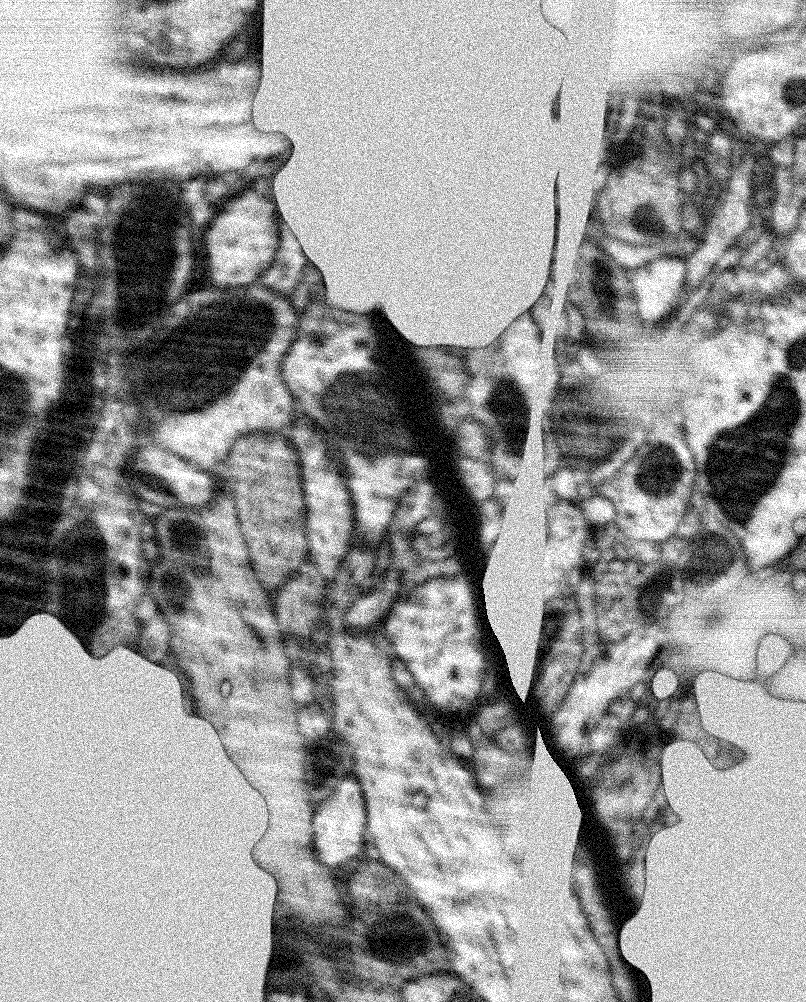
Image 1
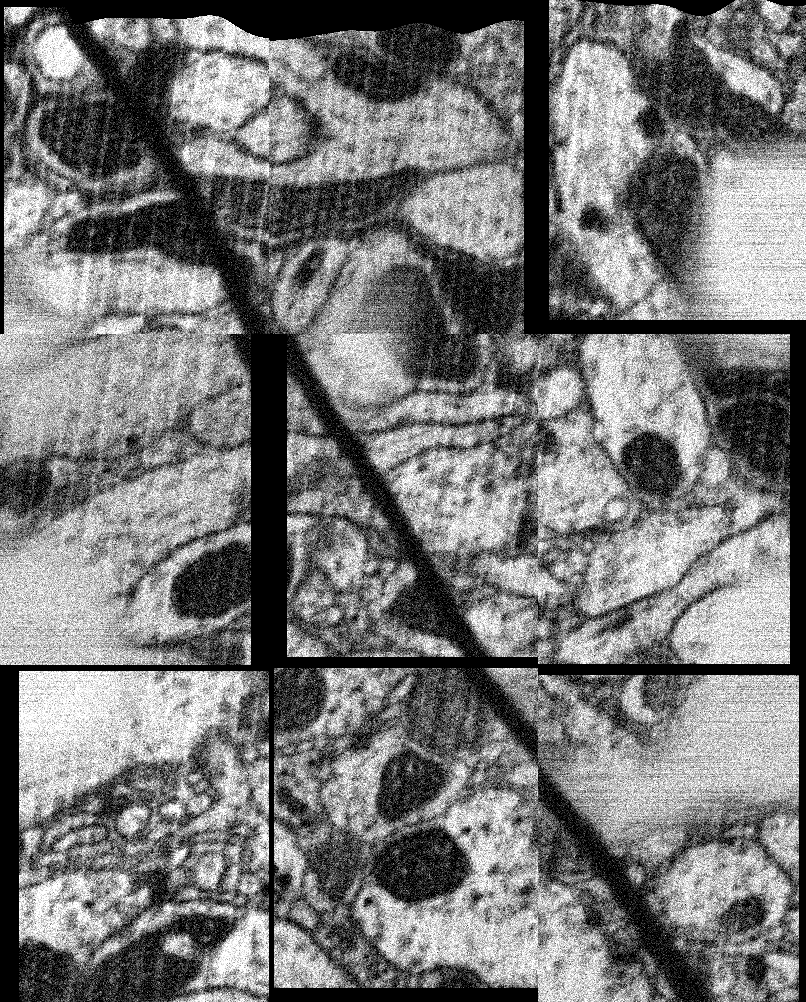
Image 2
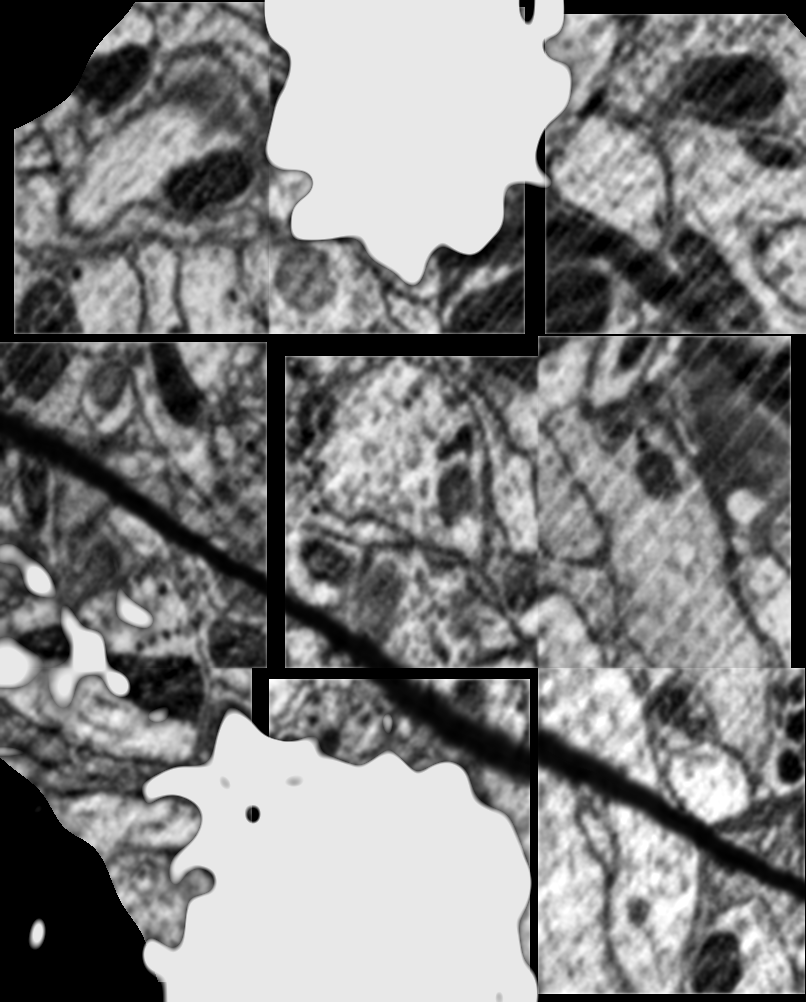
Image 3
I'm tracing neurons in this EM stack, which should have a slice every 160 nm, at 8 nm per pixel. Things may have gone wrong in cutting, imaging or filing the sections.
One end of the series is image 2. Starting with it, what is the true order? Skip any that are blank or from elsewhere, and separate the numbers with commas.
2, 3, 1

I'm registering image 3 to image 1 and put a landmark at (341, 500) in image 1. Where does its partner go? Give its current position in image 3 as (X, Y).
(513, 540)

